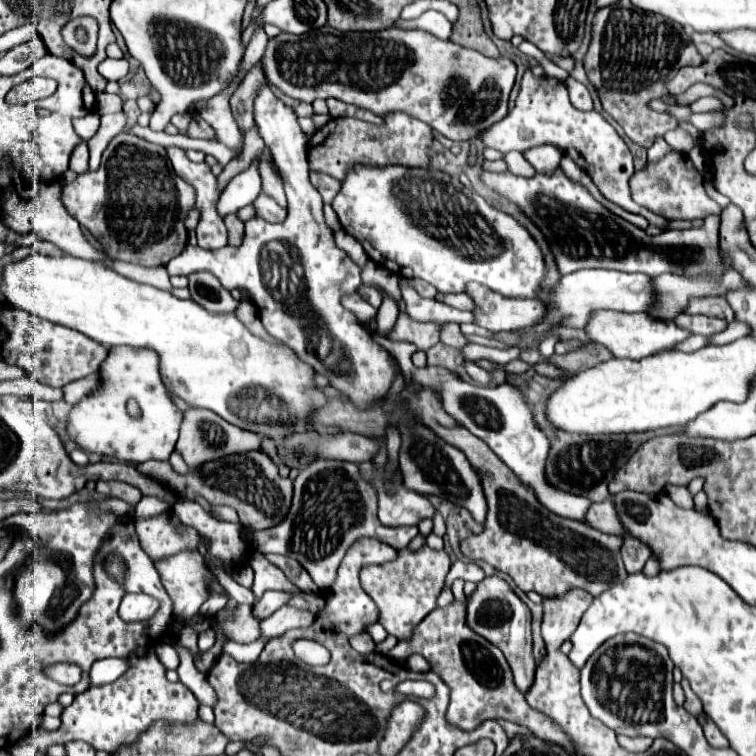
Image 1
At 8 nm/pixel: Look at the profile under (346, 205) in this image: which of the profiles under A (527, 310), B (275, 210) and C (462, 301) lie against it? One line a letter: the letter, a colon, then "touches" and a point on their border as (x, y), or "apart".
A: touches (498, 292)
B: apart
C: touches (451, 293)

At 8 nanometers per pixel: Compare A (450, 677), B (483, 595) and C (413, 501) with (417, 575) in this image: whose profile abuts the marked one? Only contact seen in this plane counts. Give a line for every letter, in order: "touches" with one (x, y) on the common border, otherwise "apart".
A: touches (410, 633)
B: apart
C: apart

